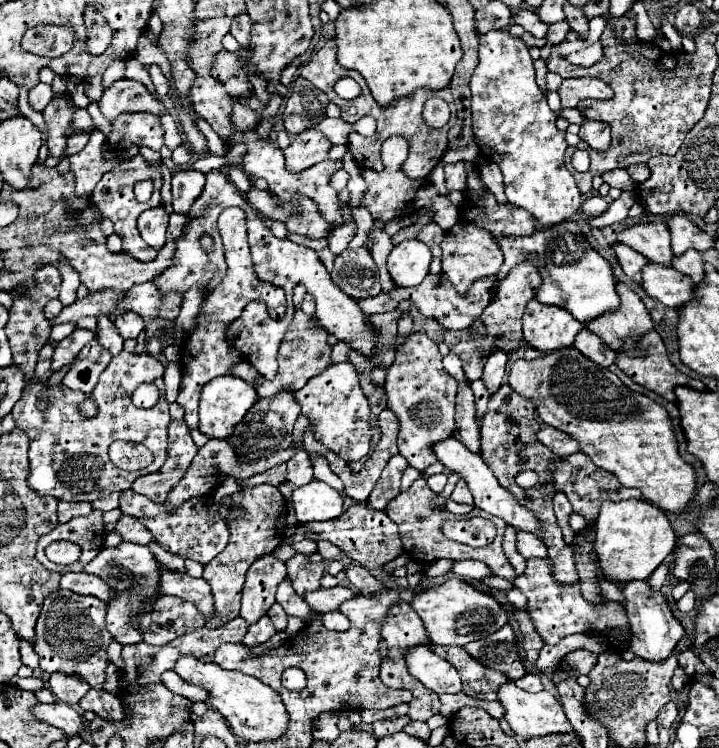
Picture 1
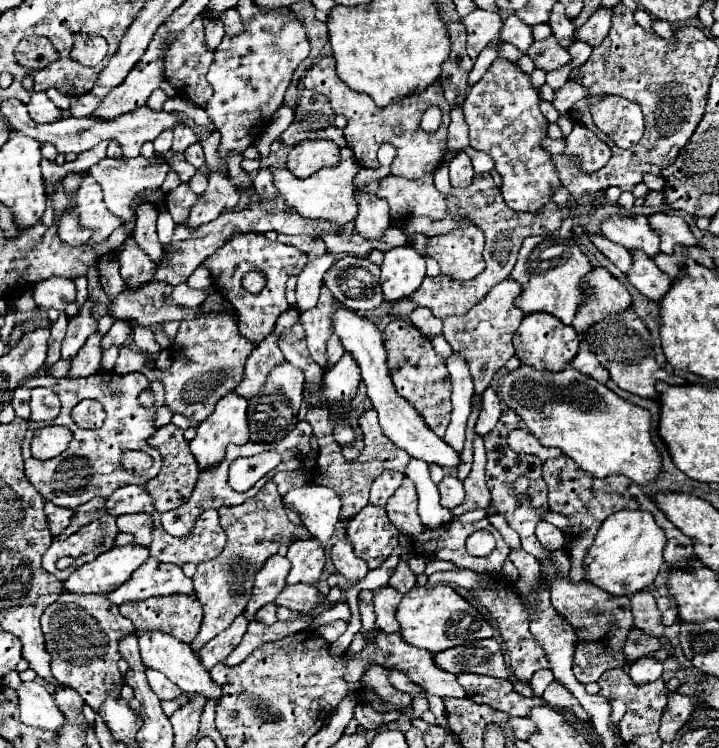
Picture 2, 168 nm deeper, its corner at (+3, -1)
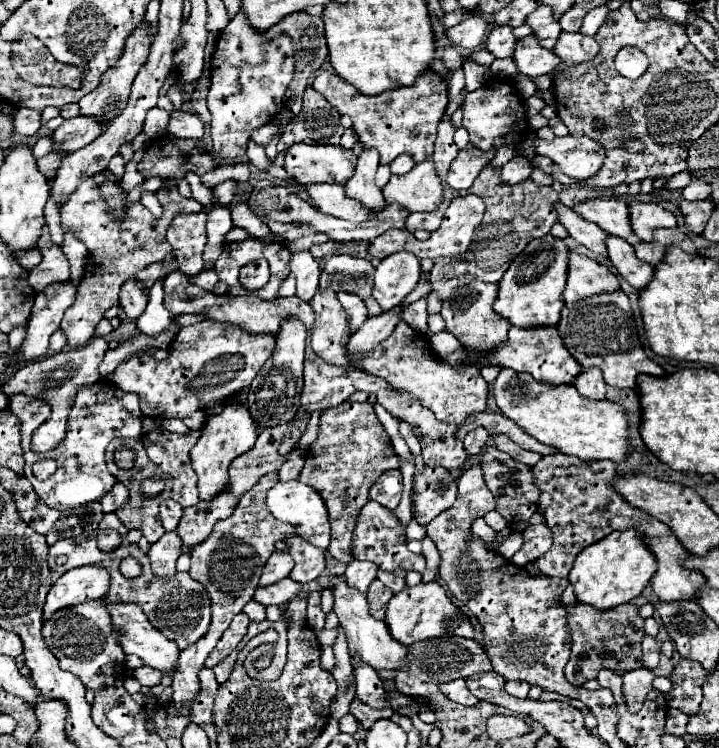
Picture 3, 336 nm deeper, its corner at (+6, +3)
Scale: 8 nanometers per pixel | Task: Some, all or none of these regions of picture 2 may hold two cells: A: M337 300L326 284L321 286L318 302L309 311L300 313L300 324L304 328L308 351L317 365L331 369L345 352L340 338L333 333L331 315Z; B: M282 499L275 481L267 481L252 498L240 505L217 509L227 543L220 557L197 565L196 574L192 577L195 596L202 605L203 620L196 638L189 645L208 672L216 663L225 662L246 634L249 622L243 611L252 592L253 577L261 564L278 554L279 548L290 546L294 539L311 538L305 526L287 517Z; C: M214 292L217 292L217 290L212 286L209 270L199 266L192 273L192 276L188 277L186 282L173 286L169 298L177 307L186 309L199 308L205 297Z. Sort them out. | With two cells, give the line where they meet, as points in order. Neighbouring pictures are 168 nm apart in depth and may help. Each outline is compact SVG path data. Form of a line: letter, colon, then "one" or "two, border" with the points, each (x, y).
A: two, border (333, 333), (325, 342), (326, 363), (324, 367)
B: two, border (242, 614), (210, 638), (197, 651), (197, 654)
C: two, border (184, 282), (195, 289), (206, 289), (211, 286)

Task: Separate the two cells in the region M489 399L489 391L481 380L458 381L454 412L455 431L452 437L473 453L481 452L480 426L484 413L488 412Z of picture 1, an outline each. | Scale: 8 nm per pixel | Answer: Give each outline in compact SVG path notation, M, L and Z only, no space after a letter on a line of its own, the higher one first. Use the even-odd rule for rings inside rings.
M458 381L454 412L455 431L452 437L459 440L473 453L480 453L481 433L475 411L474 395L470 381Z
M481 380L470 382L470 385L474 395L476 409L475 416L478 419L478 425L482 426L484 413L488 412L488 401L490 399L490 394L489 391L487 391L487 387L484 386L484 382Z

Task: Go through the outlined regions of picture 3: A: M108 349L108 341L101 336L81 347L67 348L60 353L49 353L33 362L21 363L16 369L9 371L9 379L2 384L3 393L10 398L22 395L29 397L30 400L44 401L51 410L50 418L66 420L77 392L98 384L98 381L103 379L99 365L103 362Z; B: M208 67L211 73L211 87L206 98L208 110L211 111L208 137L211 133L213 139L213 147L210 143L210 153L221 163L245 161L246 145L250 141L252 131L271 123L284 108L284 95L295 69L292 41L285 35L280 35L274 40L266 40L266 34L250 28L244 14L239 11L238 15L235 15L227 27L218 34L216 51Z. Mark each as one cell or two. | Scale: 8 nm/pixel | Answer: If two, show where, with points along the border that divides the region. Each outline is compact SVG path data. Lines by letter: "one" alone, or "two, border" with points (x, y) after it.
A: one
B: one

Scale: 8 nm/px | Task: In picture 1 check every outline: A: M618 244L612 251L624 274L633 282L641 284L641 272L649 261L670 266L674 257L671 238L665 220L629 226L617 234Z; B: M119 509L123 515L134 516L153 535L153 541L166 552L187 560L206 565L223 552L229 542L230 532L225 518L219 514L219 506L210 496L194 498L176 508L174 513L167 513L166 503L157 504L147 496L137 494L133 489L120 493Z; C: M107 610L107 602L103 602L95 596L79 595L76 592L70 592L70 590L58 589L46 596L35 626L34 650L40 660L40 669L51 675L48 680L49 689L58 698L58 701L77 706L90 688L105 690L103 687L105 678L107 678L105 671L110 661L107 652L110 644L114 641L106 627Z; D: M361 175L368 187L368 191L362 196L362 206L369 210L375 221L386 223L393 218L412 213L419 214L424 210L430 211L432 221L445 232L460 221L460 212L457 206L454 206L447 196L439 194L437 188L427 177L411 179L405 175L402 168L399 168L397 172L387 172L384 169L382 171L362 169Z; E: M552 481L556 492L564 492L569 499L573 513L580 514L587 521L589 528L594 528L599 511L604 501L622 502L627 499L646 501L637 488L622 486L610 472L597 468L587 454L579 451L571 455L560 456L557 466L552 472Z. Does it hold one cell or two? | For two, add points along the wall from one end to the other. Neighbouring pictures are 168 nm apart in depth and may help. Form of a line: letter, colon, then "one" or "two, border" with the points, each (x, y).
A: two, border (619, 243), (632, 247), (650, 260)
B: one
C: two, border (50, 674), (60, 672), (74, 675), (82, 679), (90, 687)
D: one
E: one

